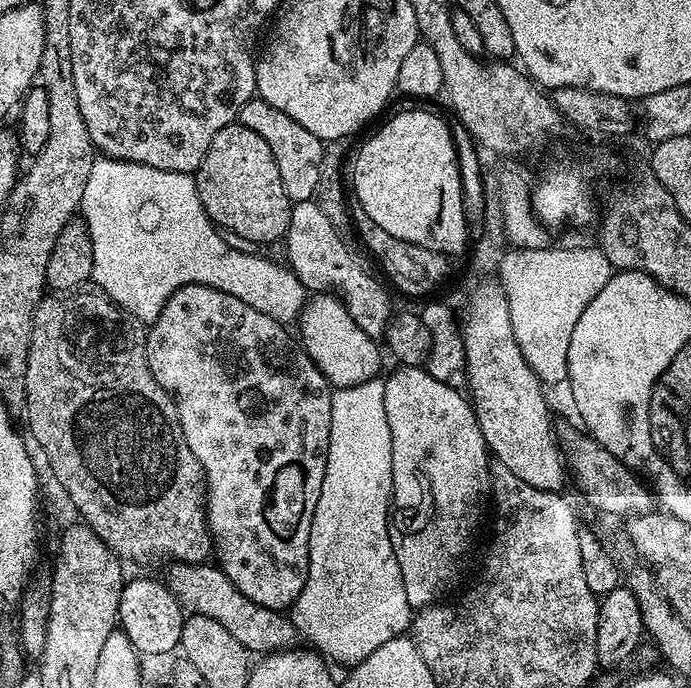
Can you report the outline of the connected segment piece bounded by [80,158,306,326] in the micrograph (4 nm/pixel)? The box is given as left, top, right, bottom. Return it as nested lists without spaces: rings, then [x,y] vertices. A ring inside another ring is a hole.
[[[97,158],[90,166],[90,178],[86,178],[80,208],[82,219],[92,235],[92,280],[95,287],[145,326],[152,325],[162,314],[167,300],[187,284],[205,284],[217,288],[240,299],[249,310],[261,312],[276,321],[295,321],[304,309],[306,290],[291,268],[283,263],[275,264],[264,256],[243,252],[235,248],[240,247],[235,243],[232,245],[224,241],[225,233],[212,223],[198,198],[195,175],[158,170],[154,166],[135,164],[129,160]]]

